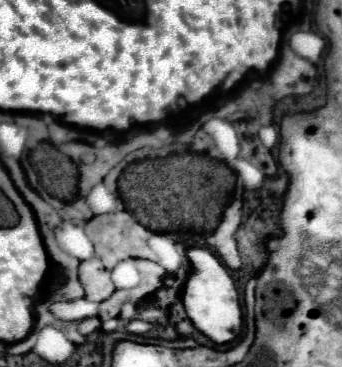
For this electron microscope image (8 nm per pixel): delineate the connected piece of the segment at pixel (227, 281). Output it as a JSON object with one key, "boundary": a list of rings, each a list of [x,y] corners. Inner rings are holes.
{"boundary":[[[189,248],[187,258],[191,262],[191,272],[183,288],[183,306],[187,316],[191,318],[195,328],[213,342],[225,344],[235,340],[241,332],[241,304],[233,278],[219,262],[219,258],[207,248]]]}

